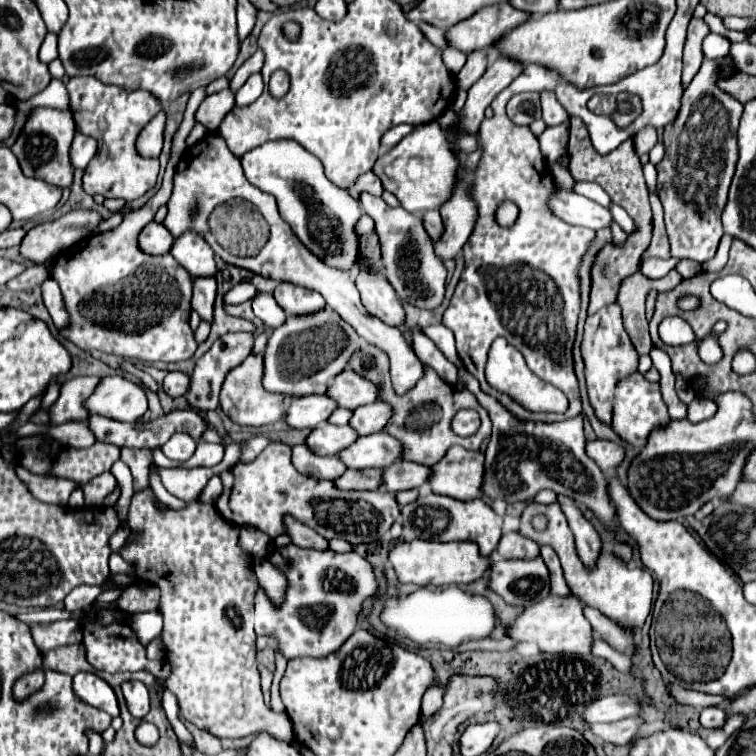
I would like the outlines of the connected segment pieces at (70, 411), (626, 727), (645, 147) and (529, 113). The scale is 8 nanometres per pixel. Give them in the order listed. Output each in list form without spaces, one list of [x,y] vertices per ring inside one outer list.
[[[76,376],[72,380],[66,380],[60,388],[60,398],[50,406],[52,426],[72,420],[84,420],[88,416],[86,400],[96,390],[100,380],[102,378],[98,376]]]
[[[634,716],[634,718],[610,722],[610,724],[590,724],[590,730],[594,736],[602,738],[604,742],[628,744],[628,742],[632,742],[632,738],[638,736],[640,726],[642,726],[642,720],[638,716]]]
[[[644,128],[644,130],[640,130],[640,132],[634,136],[634,144],[636,144],[638,154],[650,152],[650,148],[656,144],[656,130],[654,130],[654,128]]]
[[[522,92],[522,94],[512,96],[506,106],[506,112],[514,124],[530,126],[534,120],[542,118],[538,92]]]

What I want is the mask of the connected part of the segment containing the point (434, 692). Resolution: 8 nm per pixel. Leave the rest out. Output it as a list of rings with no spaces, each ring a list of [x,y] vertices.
[[[435,684],[431,686],[424,694],[421,704],[421,715],[420,717],[430,717],[436,713],[443,704],[443,692],[440,687],[441,684]]]

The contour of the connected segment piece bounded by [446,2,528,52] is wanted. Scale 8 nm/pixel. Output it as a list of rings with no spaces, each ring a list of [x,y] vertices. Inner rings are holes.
[[[506,2],[484,6],[470,18],[450,26],[446,30],[446,42],[462,52],[474,52],[492,46],[496,36],[506,34],[524,20],[528,20],[528,14],[522,14]]]

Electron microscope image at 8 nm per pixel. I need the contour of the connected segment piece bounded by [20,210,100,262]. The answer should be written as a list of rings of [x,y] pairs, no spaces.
[[[72,210],[58,220],[38,224],[30,228],[20,244],[20,254],[28,256],[28,260],[44,262],[62,246],[76,244],[84,234],[88,234],[100,222],[100,214],[94,210]]]

